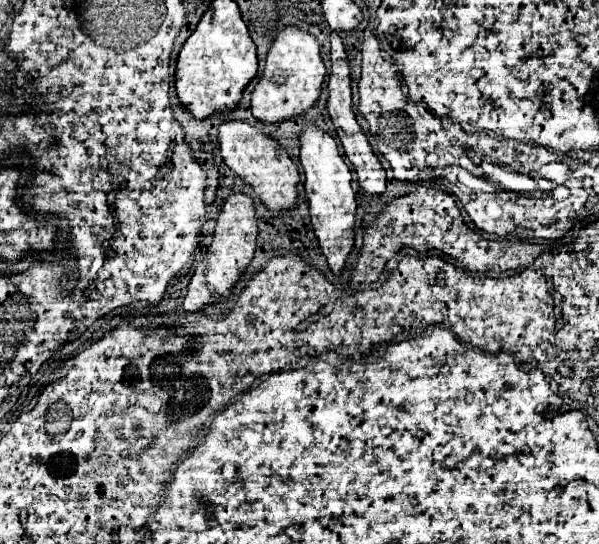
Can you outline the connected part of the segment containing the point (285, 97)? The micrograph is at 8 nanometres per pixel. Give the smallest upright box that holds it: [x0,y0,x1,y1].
[252,26,326,122]

